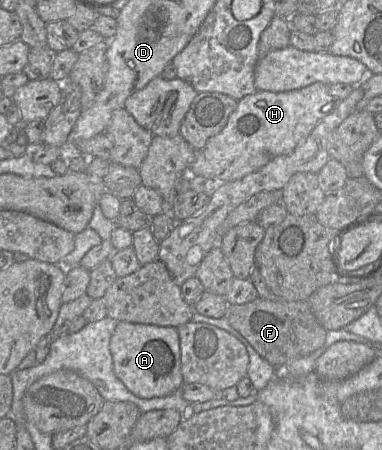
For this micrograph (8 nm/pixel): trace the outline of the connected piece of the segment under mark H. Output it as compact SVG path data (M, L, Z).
M315 82L301 89L270 92L257 90L255 93L238 100L237 108L230 115L226 126L212 136L205 147L197 151L195 159L189 166L191 176L204 176L217 182L228 182L243 178L258 171L272 159L290 154L313 131L316 125L330 114L339 101L329 93L328 85Z

